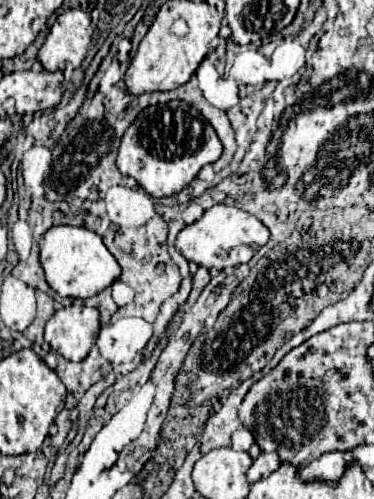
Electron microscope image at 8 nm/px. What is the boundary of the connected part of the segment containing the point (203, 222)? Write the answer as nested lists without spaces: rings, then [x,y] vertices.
[[[213,205],[203,213],[199,221],[193,225],[187,225],[175,241],[175,247],[183,253],[187,261],[193,261],[207,269],[225,269],[225,267],[237,267],[243,263],[249,263],[251,257],[257,253],[259,247],[263,247],[269,241],[269,229],[251,213],[229,207],[229,205]]]

